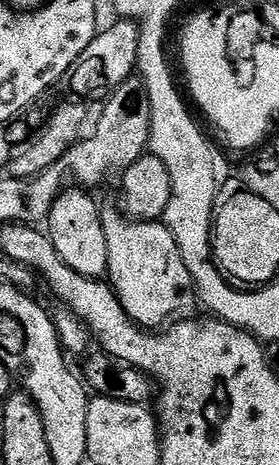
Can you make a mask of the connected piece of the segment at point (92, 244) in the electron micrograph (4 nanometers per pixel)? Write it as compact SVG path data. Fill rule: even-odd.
M67 189L56 199L46 219L47 234L60 259L81 276L104 278L107 274L107 239L104 236L101 207L83 189Z

